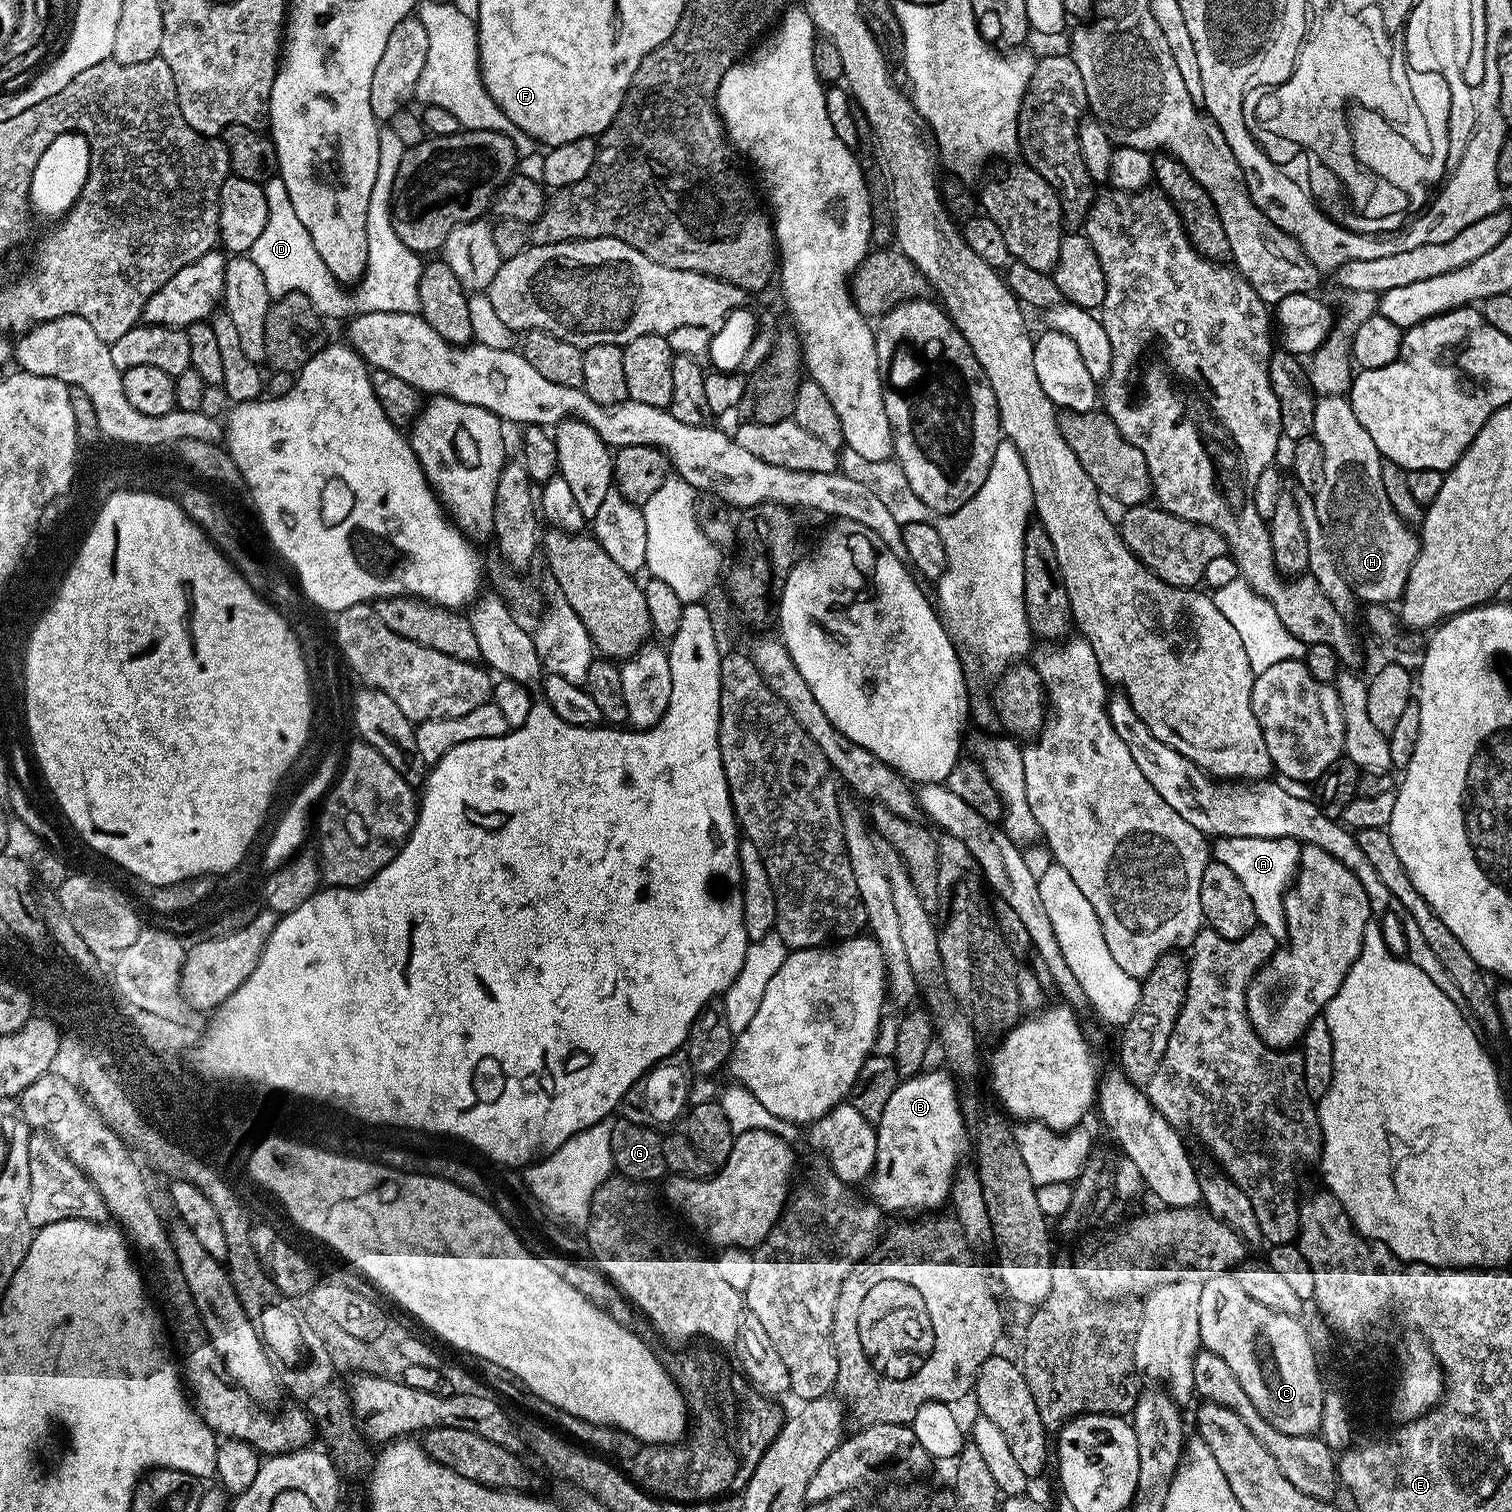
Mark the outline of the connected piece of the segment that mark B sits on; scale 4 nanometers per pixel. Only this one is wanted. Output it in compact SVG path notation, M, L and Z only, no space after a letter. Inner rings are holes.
M925 1070L916 1076L901 1079L897 1083L894 1094L890 1094L890 1102L886 1102L886 1110L882 1110L882 1118L875 1121L876 1161L870 1177L870 1185L872 1184L870 1200L885 1213L928 1214L931 1213L928 1212L931 1208L936 1208L949 1199L952 1181L958 1169L956 1159L962 1157L964 1151L969 1151L970 1133L966 1127L961 1097L959 1095L956 1097L955 1082L957 1081L947 1071L944 1072Z

